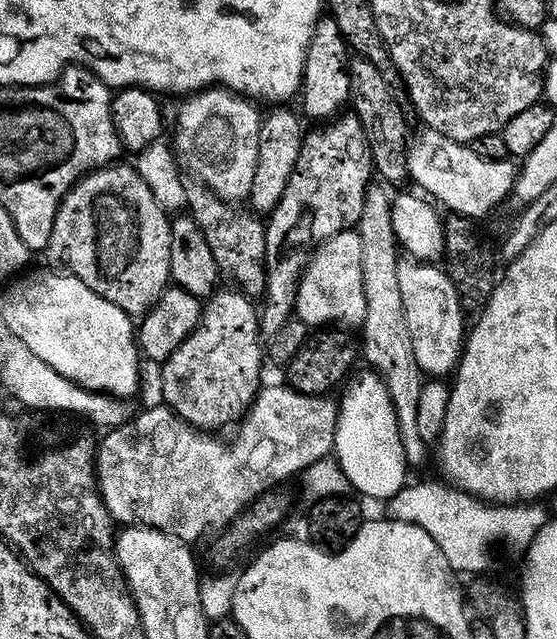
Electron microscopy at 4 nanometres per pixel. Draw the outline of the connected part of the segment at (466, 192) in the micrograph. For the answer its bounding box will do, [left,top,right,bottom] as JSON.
[408,129,518,221]

